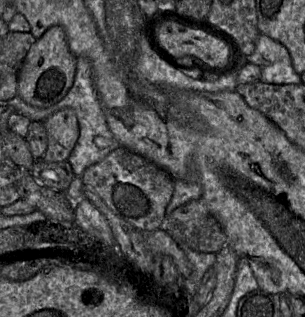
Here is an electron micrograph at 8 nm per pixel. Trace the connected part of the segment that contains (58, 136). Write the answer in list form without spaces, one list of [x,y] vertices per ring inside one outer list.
[[[63,108],[43,122],[47,132],[45,162],[67,161],[79,138],[79,123],[72,108]]]

